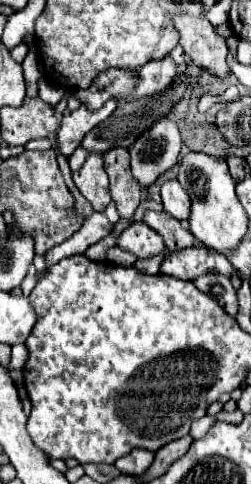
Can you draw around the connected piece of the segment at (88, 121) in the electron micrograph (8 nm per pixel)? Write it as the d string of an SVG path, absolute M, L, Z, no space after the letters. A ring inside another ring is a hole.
M109 99L101 109L93 111L87 105L81 105L73 113L65 115L61 129L57 133L61 153L69 157L79 147L83 135L89 133L93 127L97 127L101 121L105 121L115 109L117 109L117 99Z

